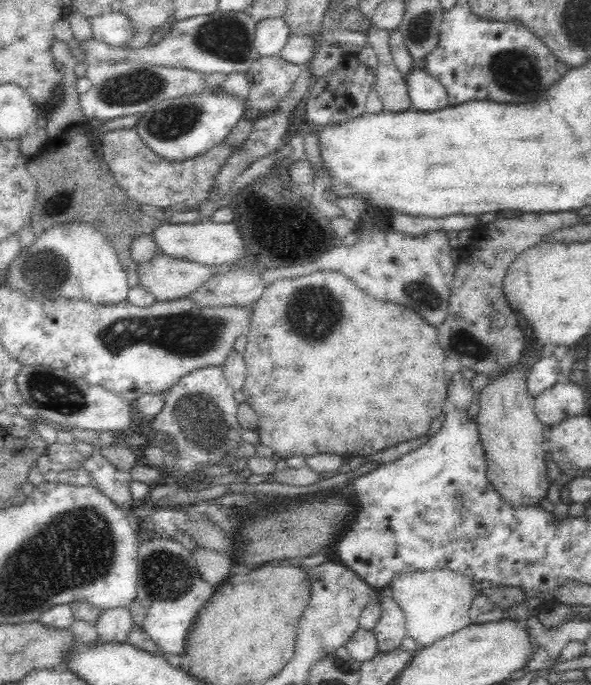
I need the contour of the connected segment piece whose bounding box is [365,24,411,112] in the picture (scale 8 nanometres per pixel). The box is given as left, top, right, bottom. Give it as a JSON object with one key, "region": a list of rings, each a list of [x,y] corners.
{"region":[[[371,24],[365,34],[379,60],[374,69],[373,89],[381,98],[383,110],[402,112],[402,110],[410,109],[410,97],[408,97],[406,83],[389,50],[390,31],[380,30]]]}

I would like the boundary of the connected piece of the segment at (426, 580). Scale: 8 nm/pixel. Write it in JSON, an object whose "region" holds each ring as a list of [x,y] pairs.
{"region":[[[436,569],[395,577],[388,593],[404,611],[406,636],[416,640],[421,648],[471,625],[469,610],[477,596],[477,585],[456,571]]]}

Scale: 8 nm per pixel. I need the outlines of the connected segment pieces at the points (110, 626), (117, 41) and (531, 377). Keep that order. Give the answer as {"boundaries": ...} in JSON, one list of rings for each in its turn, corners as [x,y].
{"boundaries":[[[[118,607],[103,610],[93,626],[102,643],[126,643],[134,623],[129,609]]],[[[120,11],[102,12],[91,17],[93,37],[114,47],[124,47],[135,35],[130,17]]],[[[543,356],[535,362],[528,374],[528,391],[536,399],[542,392],[556,386],[561,379],[560,363],[554,356]]]]}

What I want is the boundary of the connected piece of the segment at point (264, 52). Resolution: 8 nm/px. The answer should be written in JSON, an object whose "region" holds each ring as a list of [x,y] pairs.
{"region":[[[282,16],[264,18],[257,21],[254,48],[262,57],[279,54],[280,50],[287,44],[286,40],[290,35],[290,28],[288,28]]]}

